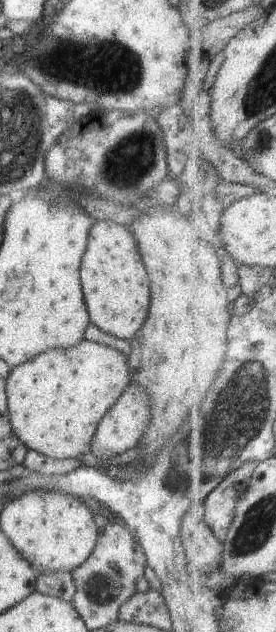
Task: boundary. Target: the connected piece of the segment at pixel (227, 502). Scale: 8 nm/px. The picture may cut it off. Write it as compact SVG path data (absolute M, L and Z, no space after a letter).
M248 462L240 470L226 477L213 493L210 493L204 504L206 511L206 522L215 532L216 536L224 543L229 537L232 529L238 504L250 484L256 469L260 466L258 462Z

